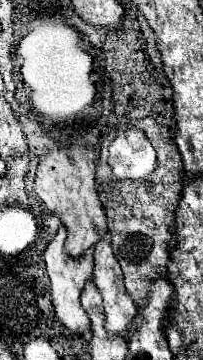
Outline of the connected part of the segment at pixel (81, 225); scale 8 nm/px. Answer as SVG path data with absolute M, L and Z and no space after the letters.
M68 147L52 151L40 161L38 175L34 181L36 195L52 213L60 217L62 225L66 227L68 237L64 249L74 259L92 249L108 233L106 211L98 197L100 185L96 183L96 159L98 153L88 147Z

